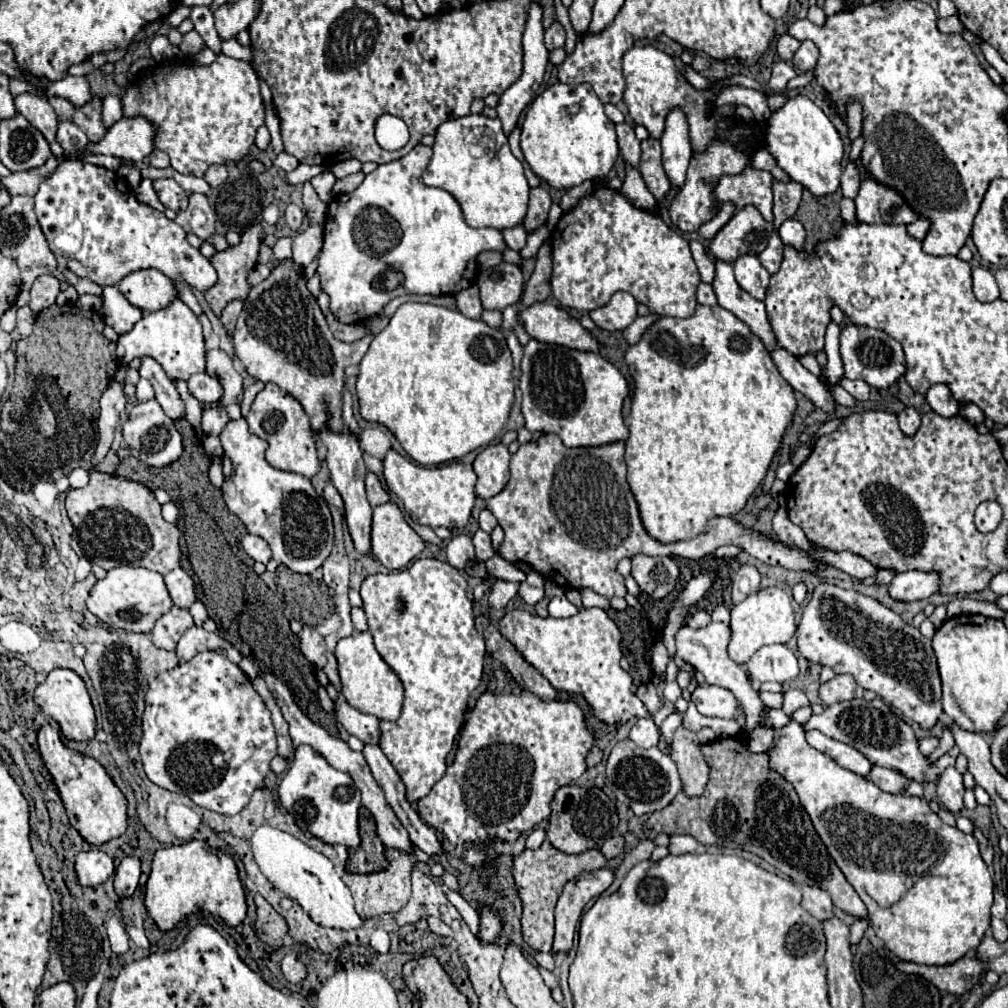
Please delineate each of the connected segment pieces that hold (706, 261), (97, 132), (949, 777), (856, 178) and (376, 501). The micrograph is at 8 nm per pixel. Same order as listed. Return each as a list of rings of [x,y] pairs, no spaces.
[[[697,240],[691,242],[691,252],[693,252],[693,260],[695,260],[697,268],[699,268],[701,280],[707,282],[707,284],[711,284],[713,282],[713,276],[715,276],[715,262],[707,256],[703,244],[697,242]]]
[[[95,96],[89,104],[85,104],[83,108],[77,108],[73,114],[73,122],[87,134],[91,142],[101,140],[101,136],[105,136],[107,132],[107,128],[101,122],[101,98]]]
[[[947,768],[939,780],[937,780],[937,796],[943,808],[947,808],[953,814],[959,814],[963,808],[963,778],[955,768]]]
[[[849,160],[847,166],[843,168],[843,176],[841,176],[841,190],[843,190],[843,196],[855,198],[855,196],[857,196],[857,190],[859,190],[859,182],[861,182],[861,176],[859,176],[857,164],[855,164],[853,160]]]
[[[367,472],[367,498],[369,498],[371,506],[379,506],[379,504],[389,502],[389,494],[383,490],[379,478],[373,472]]]

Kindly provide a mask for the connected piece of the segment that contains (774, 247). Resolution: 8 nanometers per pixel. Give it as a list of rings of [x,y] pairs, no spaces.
[[[773,232],[773,236],[769,238],[767,248],[759,254],[759,260],[761,260],[761,264],[767,268],[767,272],[775,274],[775,272],[779,270],[781,256],[783,256],[783,242],[781,242],[781,238]]]

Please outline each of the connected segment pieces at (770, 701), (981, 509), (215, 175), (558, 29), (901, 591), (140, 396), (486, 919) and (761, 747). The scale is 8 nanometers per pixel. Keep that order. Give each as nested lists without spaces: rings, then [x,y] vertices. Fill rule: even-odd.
[[[759,692],[761,700],[769,706],[769,708],[781,708],[783,706],[783,694],[773,694],[773,692]]]
[[[981,502],[975,510],[975,526],[981,532],[991,532],[1001,522],[1001,506],[997,502]]]
[[[211,166],[211,168],[205,172],[205,180],[211,184],[211,188],[221,186],[221,184],[227,180],[227,168],[225,168],[225,166]]]
[[[553,22],[545,30],[545,46],[547,46],[547,50],[553,50],[553,48],[561,48],[563,44],[565,44],[565,30],[559,22]]]
[[[903,572],[889,584],[889,594],[897,602],[925,600],[937,592],[937,574],[927,572]]]
[[[141,378],[141,380],[139,380],[139,384],[137,384],[137,400],[139,400],[139,402],[143,402],[143,400],[151,400],[151,398],[154,397],[154,389],[153,386],[149,384],[149,380]]]
[[[485,908],[485,910],[481,912],[481,930],[479,930],[481,942],[483,942],[483,944],[493,942],[493,940],[497,938],[499,930],[501,930],[501,920],[499,920],[495,914],[491,914],[491,910]]]
[[[757,728],[749,740],[747,740],[747,746],[751,752],[759,754],[759,752],[767,752],[769,746],[771,746],[771,738],[773,738],[773,730],[769,728]]]

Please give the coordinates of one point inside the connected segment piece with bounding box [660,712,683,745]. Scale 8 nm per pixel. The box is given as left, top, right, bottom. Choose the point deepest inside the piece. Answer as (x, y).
(669, 725)

